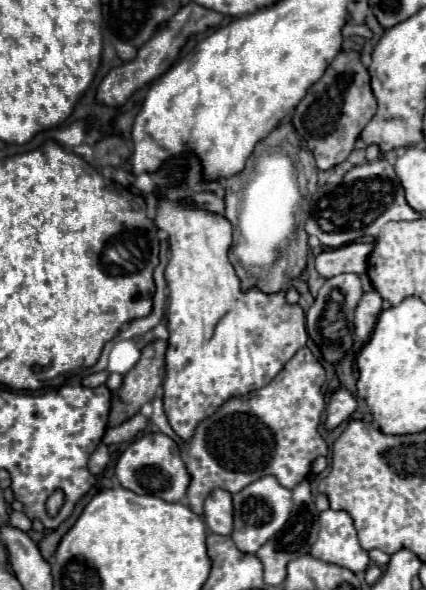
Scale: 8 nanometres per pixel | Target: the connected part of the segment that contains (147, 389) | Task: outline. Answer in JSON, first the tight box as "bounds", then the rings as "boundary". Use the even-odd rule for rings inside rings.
{"bounds":[118,340,168,414],"boundary":[[[154,340],[146,344],[138,364],[124,376],[118,396],[132,410],[130,414],[138,412],[142,404],[152,402],[156,390],[162,386],[164,372],[166,372],[166,364],[164,364],[166,350],[168,350],[166,340]]]}

